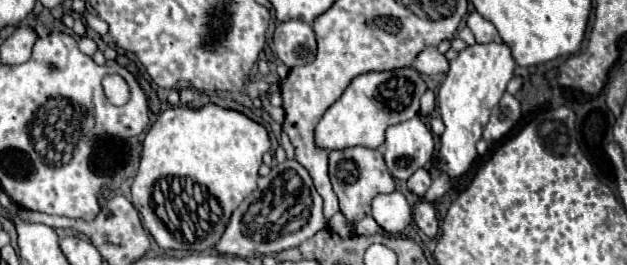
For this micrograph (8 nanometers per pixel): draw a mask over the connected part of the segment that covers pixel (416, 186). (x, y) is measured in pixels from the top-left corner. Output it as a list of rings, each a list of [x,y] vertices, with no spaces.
[[[419,168],[419,170],[407,180],[407,186],[409,186],[409,190],[411,190],[413,194],[423,196],[423,194],[429,190],[429,186],[431,186],[431,174],[429,174],[429,170]]]

